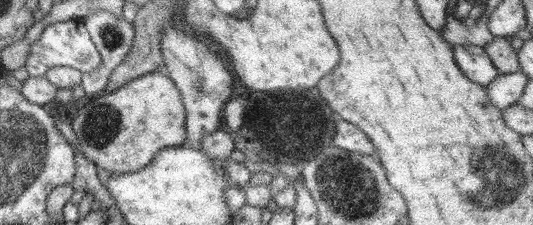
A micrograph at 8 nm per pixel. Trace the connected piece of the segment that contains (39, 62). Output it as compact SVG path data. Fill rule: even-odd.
M70 19L65 22L56 22L46 26L40 40L29 46L29 56L26 70L30 77L43 78L55 67L67 67L79 71L83 75L94 73L101 68L102 58L85 25L77 20Z

